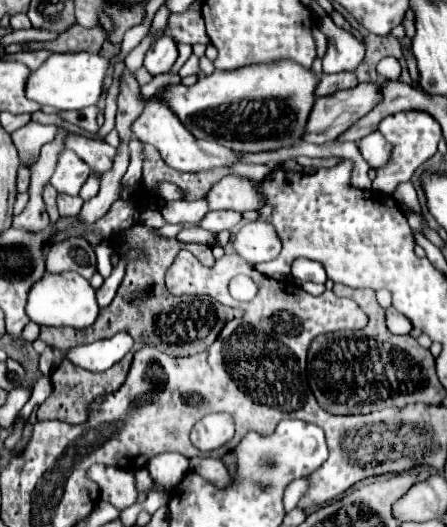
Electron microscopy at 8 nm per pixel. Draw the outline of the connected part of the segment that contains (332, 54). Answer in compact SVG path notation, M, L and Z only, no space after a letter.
M327 16L319 20L319 30L327 36L327 52L323 56L323 72L333 74L341 70L355 70L365 56L365 46L351 32L335 26Z

